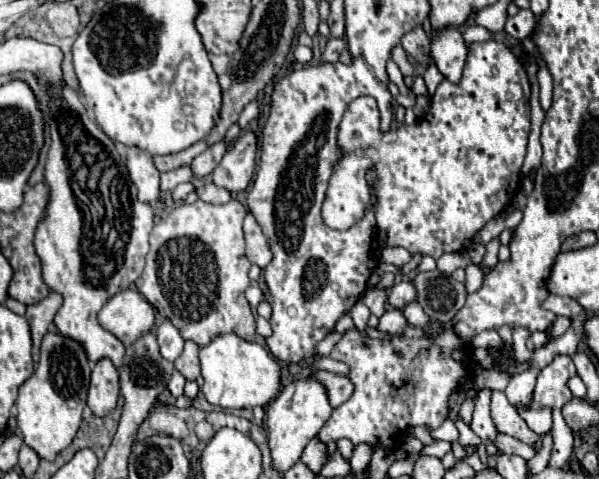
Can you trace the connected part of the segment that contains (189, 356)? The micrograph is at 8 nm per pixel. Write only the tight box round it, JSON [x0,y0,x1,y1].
[174,340,200,380]

